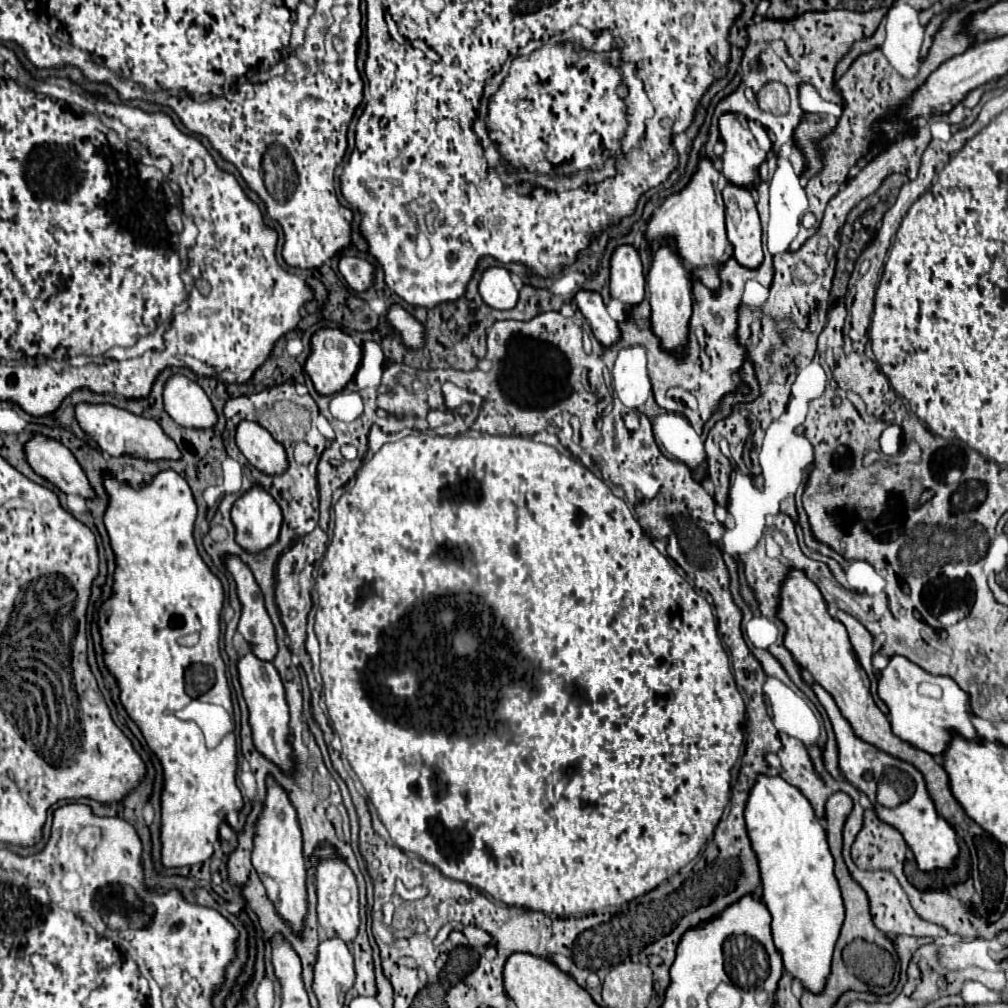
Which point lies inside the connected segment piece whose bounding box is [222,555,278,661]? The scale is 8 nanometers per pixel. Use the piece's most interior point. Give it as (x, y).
(255, 625)

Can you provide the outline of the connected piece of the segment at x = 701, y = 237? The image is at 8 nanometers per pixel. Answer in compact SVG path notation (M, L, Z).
M700 153L698 171L690 177L684 189L670 195L660 205L648 223L648 243L652 245L656 239L662 241L674 237L678 253L688 263L688 269L710 289L718 287L718 263L732 255L724 227L724 201L720 195L722 183L722 173L714 167L714 161L706 153Z

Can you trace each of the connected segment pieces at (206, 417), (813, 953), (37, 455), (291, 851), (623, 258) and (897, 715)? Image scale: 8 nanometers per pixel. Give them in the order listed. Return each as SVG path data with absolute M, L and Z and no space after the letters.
M180 373L166 381L162 397L166 413L182 427L206 429L216 423L216 413L208 395L196 381Z
M758 775L756 783L750 789L746 809L744 809L746 831L752 843L752 849L758 857L760 877L762 877L762 901L772 915L772 935L774 945L778 947L786 971L800 979L808 991L822 991L826 975L830 973L832 951L844 921L844 905L840 897L840 887L834 877L834 859L830 855L824 827L814 821L814 809L808 799L782 777Z
M32 433L32 437L24 443L24 455L28 465L40 477L48 479L64 493L76 493L84 499L94 495L82 467L78 467L74 455L60 441L42 433Z
M272 775L266 777L266 799L254 829L256 837L252 865L256 867L268 897L276 905L276 911L294 927L294 931L302 931L302 919L306 917L306 869L302 857L302 833L296 809L292 807L286 789Z
M618 245L610 257L610 293L626 307L644 299L644 273L642 261L634 245Z
M892 655L888 665L880 671L878 695L890 709L888 719L894 735L908 741L912 747L918 747L930 755L942 755L950 741L948 731L956 731L966 739L976 739L976 731L970 723L968 695L950 677L930 675L904 655Z

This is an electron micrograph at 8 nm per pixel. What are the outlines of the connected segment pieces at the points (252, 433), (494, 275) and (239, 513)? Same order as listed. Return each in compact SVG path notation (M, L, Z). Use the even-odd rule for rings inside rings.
M242 419L236 425L236 445L242 455L262 473L282 473L286 469L286 453L280 443L258 423Z
M488 267L482 271L478 289L484 303L494 309L512 309L518 301L518 289L504 267Z
M254 485L234 503L232 523L236 527L236 541L246 551L256 553L278 539L282 511L262 485Z

